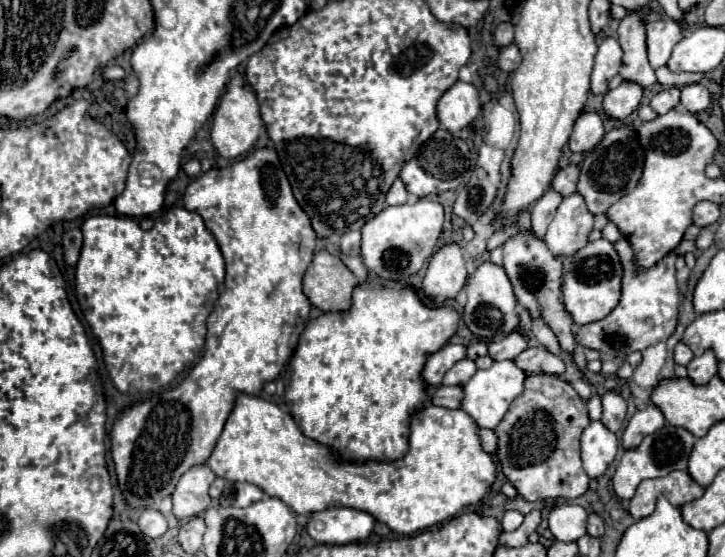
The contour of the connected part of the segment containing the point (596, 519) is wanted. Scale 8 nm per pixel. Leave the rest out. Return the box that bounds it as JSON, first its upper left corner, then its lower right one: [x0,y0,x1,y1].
[587,514,605,536]

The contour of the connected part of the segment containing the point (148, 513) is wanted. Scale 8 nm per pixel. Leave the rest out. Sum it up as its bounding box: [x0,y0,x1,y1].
[139,508,167,538]

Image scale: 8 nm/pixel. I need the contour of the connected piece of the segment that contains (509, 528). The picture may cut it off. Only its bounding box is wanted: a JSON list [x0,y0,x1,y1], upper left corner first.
[501,510,523,532]

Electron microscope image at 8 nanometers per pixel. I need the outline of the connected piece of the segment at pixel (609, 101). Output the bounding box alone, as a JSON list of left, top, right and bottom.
[603,80,643,120]

